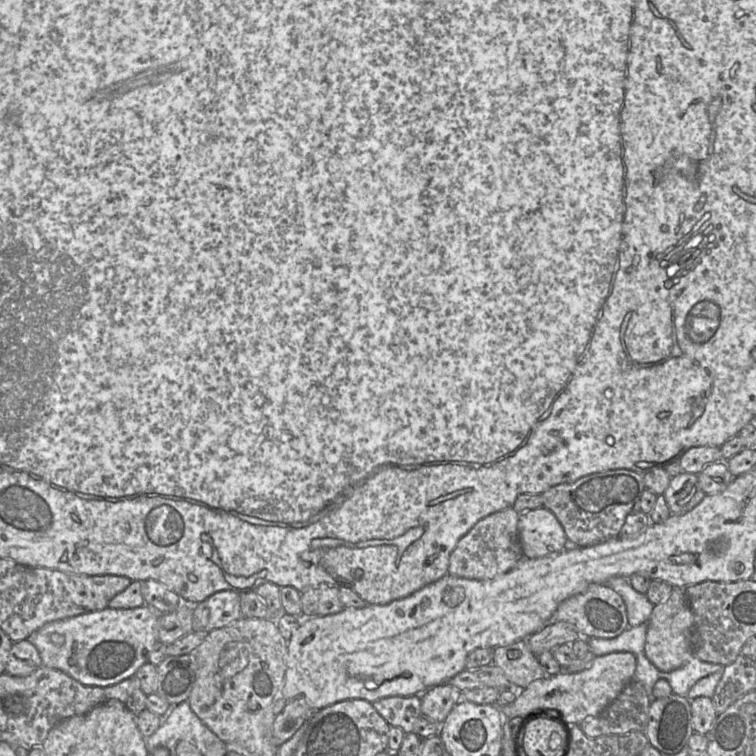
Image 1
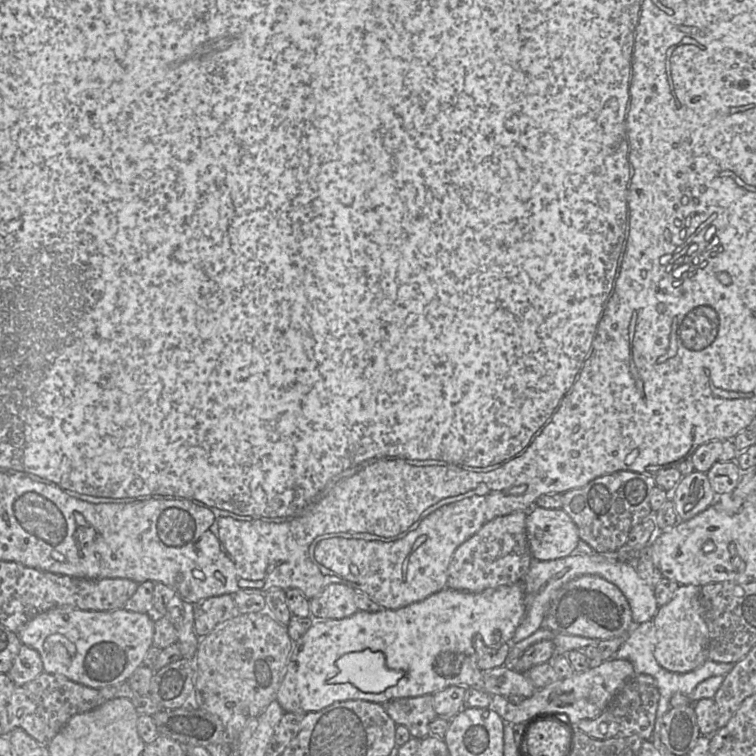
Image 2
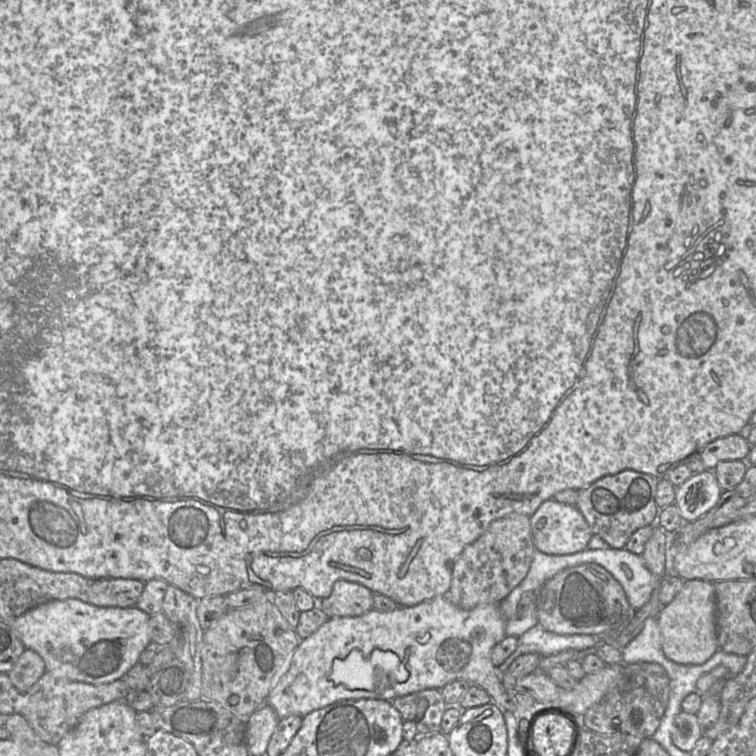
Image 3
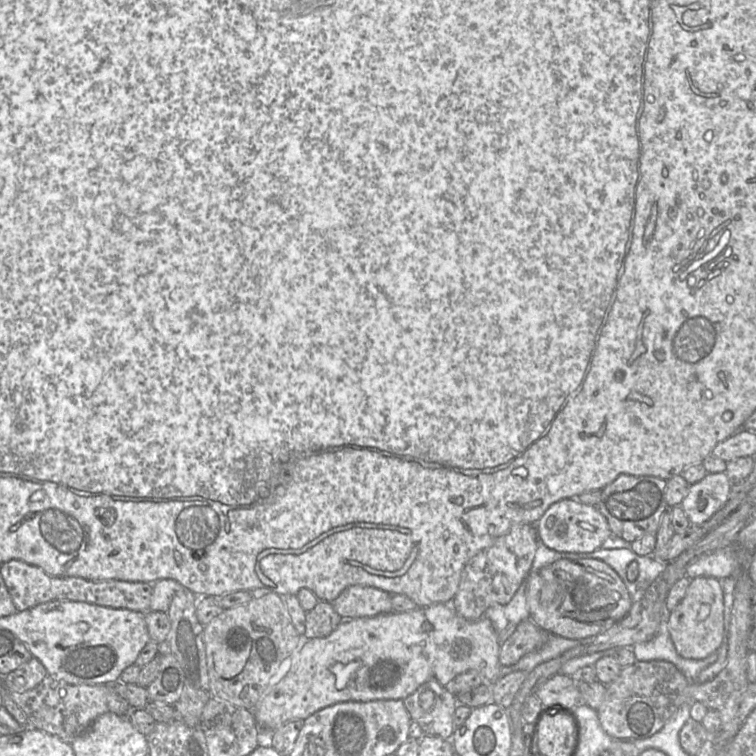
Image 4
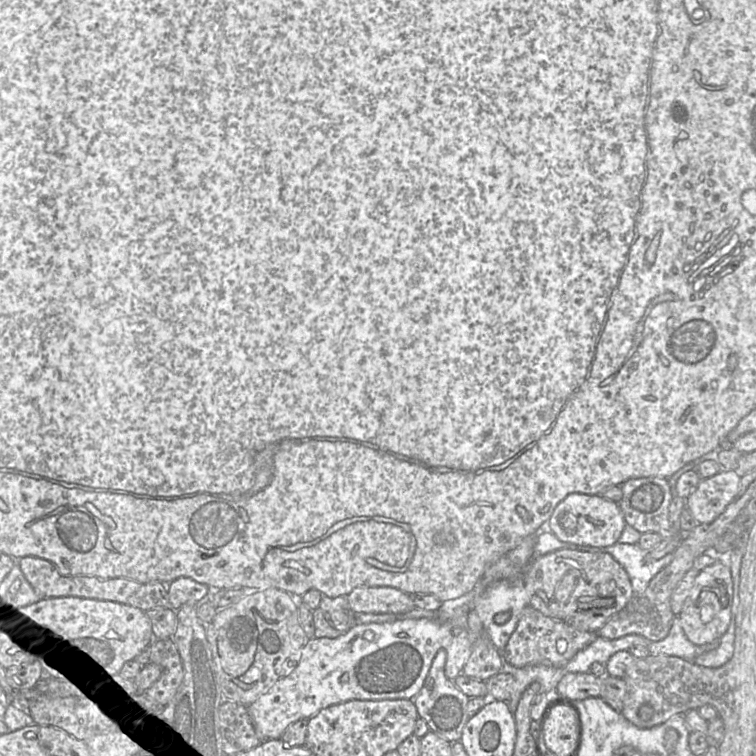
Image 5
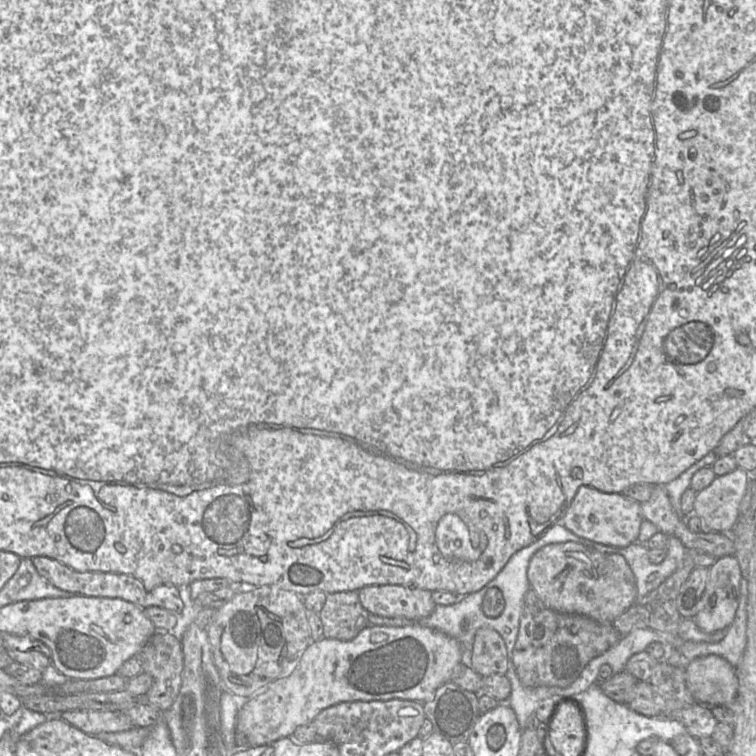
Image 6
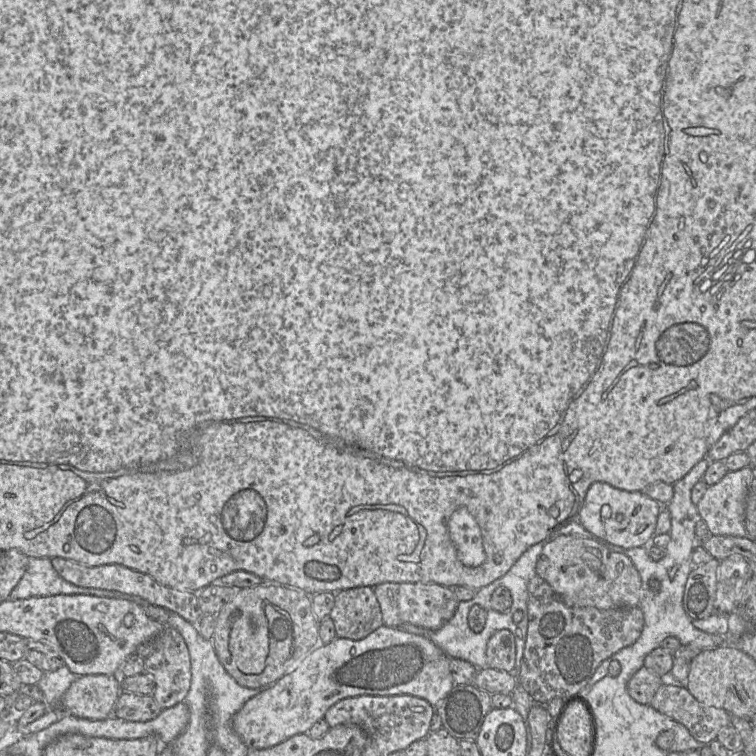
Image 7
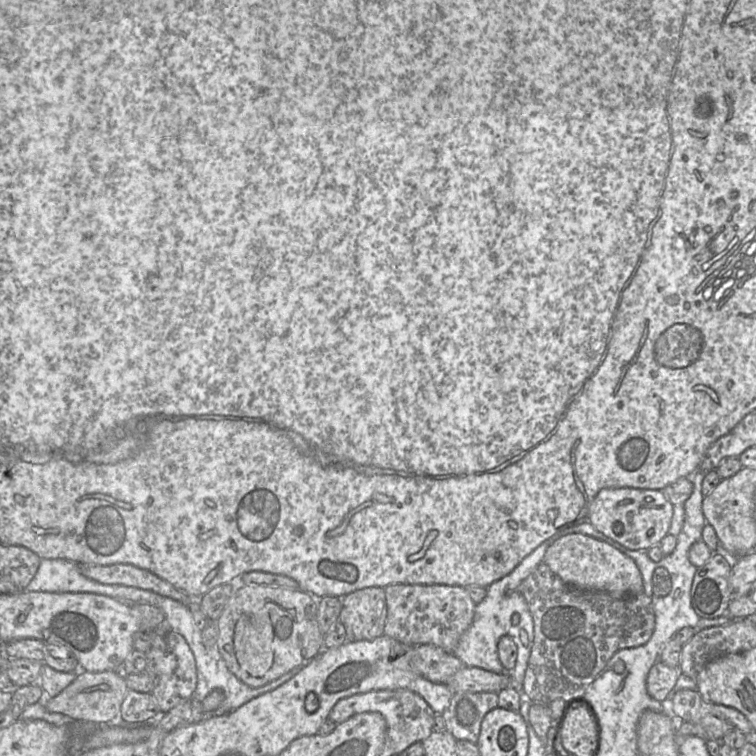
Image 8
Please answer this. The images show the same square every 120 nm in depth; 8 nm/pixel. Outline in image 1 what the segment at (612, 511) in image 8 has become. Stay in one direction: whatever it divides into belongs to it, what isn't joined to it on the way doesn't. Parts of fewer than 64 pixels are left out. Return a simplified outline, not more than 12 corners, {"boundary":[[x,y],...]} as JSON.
{"boundary":[[544,507],[520,513],[524,558],[566,549],[561,523]]}

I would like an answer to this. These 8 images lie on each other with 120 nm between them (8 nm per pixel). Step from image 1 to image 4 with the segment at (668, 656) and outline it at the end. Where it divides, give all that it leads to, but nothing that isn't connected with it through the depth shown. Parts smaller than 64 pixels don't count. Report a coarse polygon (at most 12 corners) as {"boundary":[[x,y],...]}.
{"boundary":[[691,580],[668,614],[677,653],[704,659],[724,636],[723,581]]}

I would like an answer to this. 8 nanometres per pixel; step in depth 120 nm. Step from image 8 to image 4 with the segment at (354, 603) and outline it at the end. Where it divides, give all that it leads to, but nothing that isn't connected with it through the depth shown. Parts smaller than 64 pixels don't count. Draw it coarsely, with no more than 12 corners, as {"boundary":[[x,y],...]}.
{"boundary":[[320,600],[306,613],[304,636],[326,637],[342,620]]}

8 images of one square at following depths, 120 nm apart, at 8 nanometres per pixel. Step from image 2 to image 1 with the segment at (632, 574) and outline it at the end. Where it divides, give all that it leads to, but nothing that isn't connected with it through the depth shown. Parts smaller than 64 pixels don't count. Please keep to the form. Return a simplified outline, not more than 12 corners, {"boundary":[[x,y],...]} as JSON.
{"boundary":[[624,577],[606,584],[623,598],[628,627],[649,621],[655,605]]}

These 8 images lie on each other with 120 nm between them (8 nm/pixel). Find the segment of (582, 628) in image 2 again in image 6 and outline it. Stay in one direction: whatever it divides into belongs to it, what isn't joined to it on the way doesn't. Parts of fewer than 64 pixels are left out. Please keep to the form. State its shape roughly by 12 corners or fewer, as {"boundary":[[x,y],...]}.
{"boundary":[[539,549],[530,589],[550,609],[612,623],[637,599],[622,555]]}

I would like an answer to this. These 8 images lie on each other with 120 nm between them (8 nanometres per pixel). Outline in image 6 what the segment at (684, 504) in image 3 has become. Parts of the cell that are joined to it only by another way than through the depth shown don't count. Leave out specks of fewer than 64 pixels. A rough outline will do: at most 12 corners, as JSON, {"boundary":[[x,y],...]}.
{"boundary":[[741,467],[697,492],[694,514],[729,533],[751,474]]}

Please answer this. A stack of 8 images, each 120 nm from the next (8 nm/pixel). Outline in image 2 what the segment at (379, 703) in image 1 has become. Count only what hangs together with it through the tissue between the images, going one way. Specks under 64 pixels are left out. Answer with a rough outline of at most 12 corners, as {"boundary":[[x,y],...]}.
{"boundary":[[432,694],[397,698],[382,706],[411,737],[429,735],[437,717]]}

